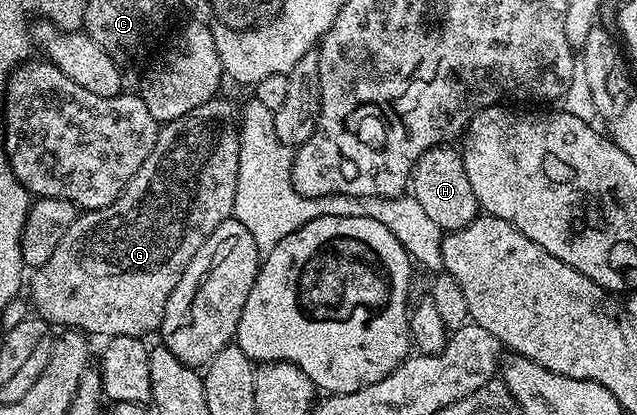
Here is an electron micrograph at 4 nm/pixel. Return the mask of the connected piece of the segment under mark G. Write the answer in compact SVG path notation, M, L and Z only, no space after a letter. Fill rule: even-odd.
M215 98L204 102L204 106L196 106L196 110L192 110L192 114L184 114L184 118L176 118L172 122L161 125L158 141L152 150L152 154L148 154L144 166L140 166L140 170L132 177L130 185L119 194L116 202L112 202L103 208L83 211L78 220L72 222L68 234L64 234L64 238L60 238L60 246L56 246L56 250L52 250L52 258L48 258L48 262L44 262L44 266L33 269L31 276L34 277L31 280L29 277L28 280L28 292L30 288L28 300L33 311L47 324L51 326L63 324L61 326L63 329L77 330L85 332L91 337L102 336L101 338L112 336L146 338L149 337L149 332L157 333L161 329L164 310L168 306L168 298L172 298L172 290L176 290L176 282L180 282L184 270L188 270L188 262L192 262L196 250L200 250L200 246L204 246L206 239L222 223L231 219L234 215L236 182L238 181L238 171L240 170L240 112L236 104L234 108L232 101L222 99Z

